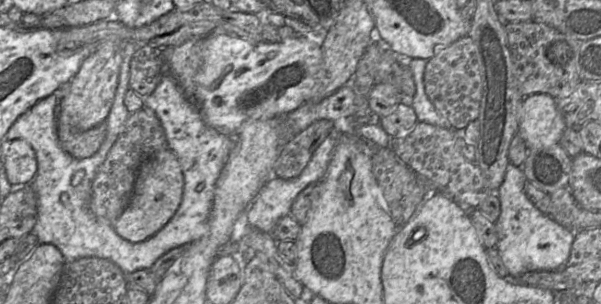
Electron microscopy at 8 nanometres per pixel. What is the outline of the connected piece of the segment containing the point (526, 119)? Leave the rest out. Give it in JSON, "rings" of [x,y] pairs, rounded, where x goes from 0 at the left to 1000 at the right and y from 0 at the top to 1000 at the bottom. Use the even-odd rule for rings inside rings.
{"rings":[[[890,306],[872,319],[862,438],[880,490],[930,470],[942,418],[918,316]]]}

